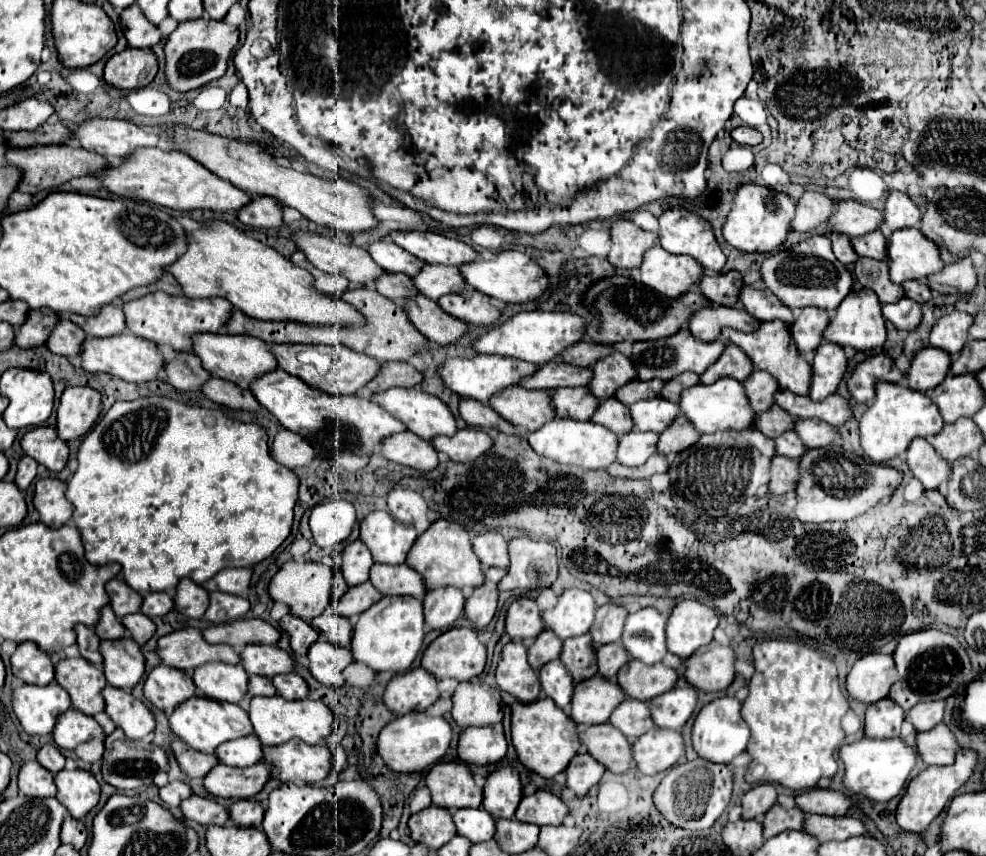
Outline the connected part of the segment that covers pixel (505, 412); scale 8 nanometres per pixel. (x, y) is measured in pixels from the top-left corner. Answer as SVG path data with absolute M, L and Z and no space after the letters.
M510 386L492 398L490 406L514 426L534 432L556 416L552 396L546 390L526 390L522 386Z

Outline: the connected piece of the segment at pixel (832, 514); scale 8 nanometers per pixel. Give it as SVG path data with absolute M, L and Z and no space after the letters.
M842 446L808 450L800 460L800 476L802 478L796 488L796 516L802 522L816 524L826 520L846 522L868 512L882 498L890 498L904 478L902 472L884 464L870 464L862 456L856 456L854 452L844 450Z

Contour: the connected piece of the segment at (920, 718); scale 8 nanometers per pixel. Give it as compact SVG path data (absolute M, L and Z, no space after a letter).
M918 702L918 706L914 706L908 714L906 720L912 722L912 726L916 728L916 732L924 732L930 730L932 726L940 724L944 718L944 702Z

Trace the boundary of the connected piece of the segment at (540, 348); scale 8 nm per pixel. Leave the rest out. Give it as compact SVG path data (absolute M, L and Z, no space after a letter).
M534 310L534 312L520 312L514 318L502 322L500 326L494 326L474 342L474 348L480 354L500 354L534 364L546 364L556 360L556 356L560 356L568 346L580 342L584 334L586 334L586 322L578 314Z

